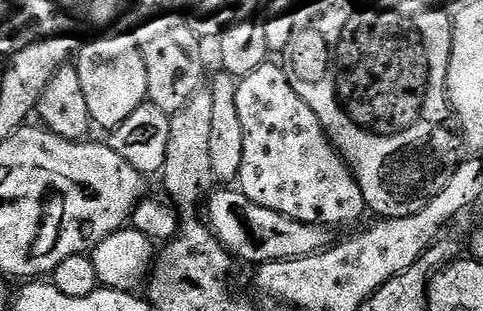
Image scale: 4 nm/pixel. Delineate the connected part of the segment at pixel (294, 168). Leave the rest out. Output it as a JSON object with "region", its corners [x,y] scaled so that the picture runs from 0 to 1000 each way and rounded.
{"region":[[[555,196],[532,222],[524,222],[524,235],[501,244],[493,257],[493,270],[491,363],[499,376],[499,405],[507,412],[507,505],[499,514],[499,556],[491,579],[493,611],[501,614],[507,633],[516,633],[516,646],[524,646],[549,672],[565,672],[565,685],[582,685],[607,711],[656,717],[663,730],[675,730],[679,736],[710,730],[716,717],[735,717],[749,691],[756,691],[760,650],[747,621],[747,595],[735,579],[735,563],[718,537],[716,518],[704,505],[702,482],[685,460],[685,447],[673,428],[665,389],[656,389],[656,363],[648,363],[648,350],[640,350],[640,338],[631,338],[631,325],[623,325],[623,312],[615,312],[615,286],[607,286],[607,273],[598,273],[598,248],[594,244],[592,225],[580,206],[576,215],[567,196]]]}

